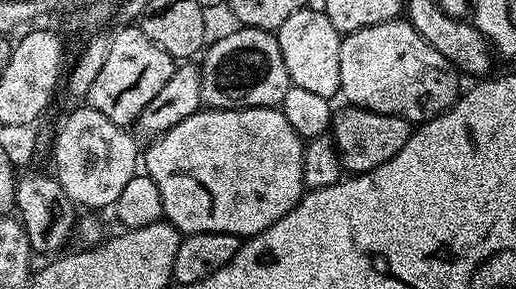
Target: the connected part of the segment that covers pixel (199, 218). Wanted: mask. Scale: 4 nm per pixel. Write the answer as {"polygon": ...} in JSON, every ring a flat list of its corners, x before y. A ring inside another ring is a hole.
{"polygon":[[204,107,202,110,193,113,189,118,185,118,185,122,177,122,177,126,173,126,167,132,162,132,160,136,154,137,150,141,151,144,145,148,145,164,147,160,146,175,153,178,153,182,157,182,157,190,161,190,161,202,163,203,163,214,168,224,172,224,181,234,190,234,193,232,224,232,225,234,233,234,240,238,250,238,266,233,268,228,274,228,275,224,285,214,289,214,289,210,293,210,293,206,304,194,303,186,303,137,297,134,297,130,293,130,293,126,289,126,289,118,285,118,285,114,278,107,274,108,209,108]]}

